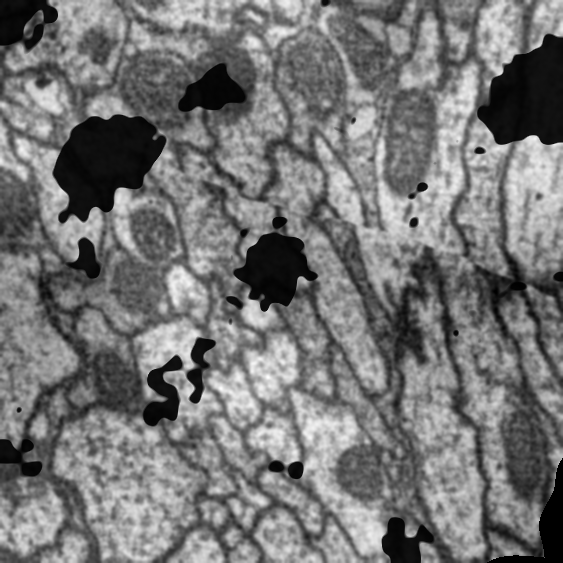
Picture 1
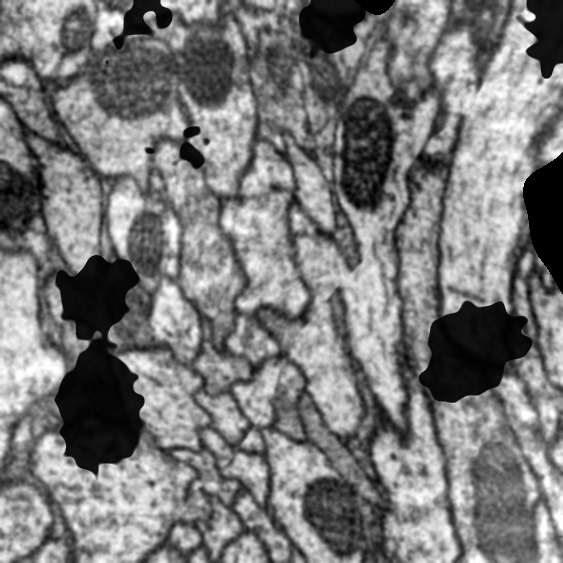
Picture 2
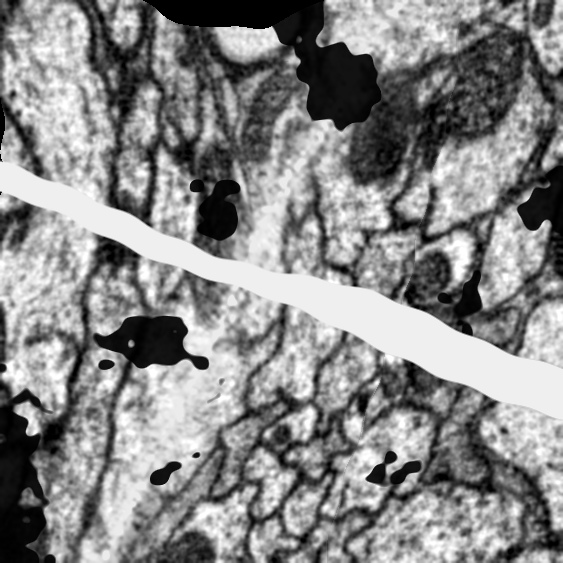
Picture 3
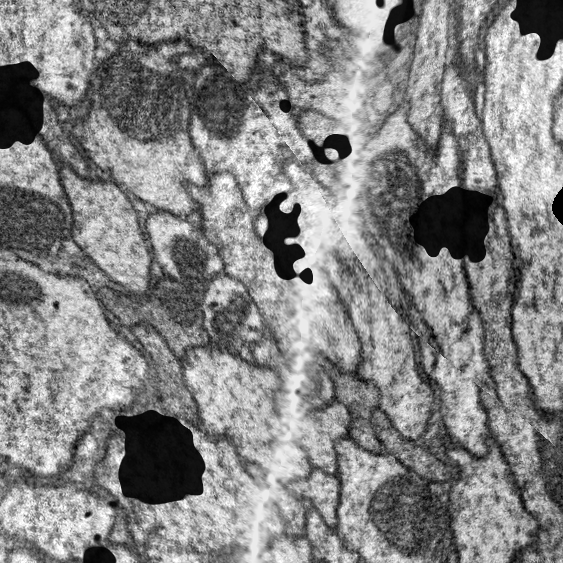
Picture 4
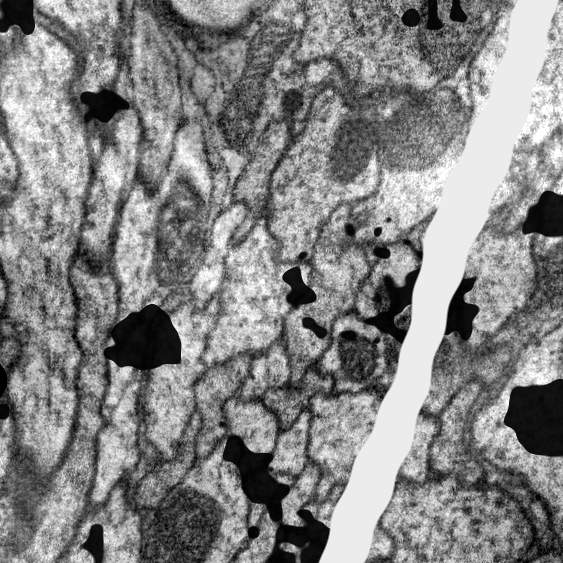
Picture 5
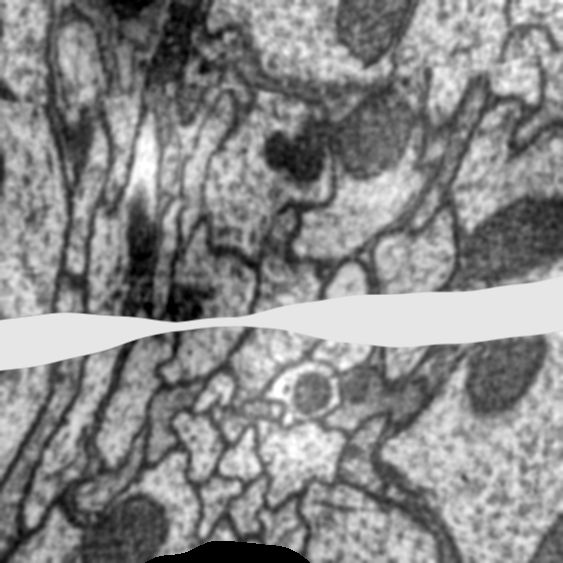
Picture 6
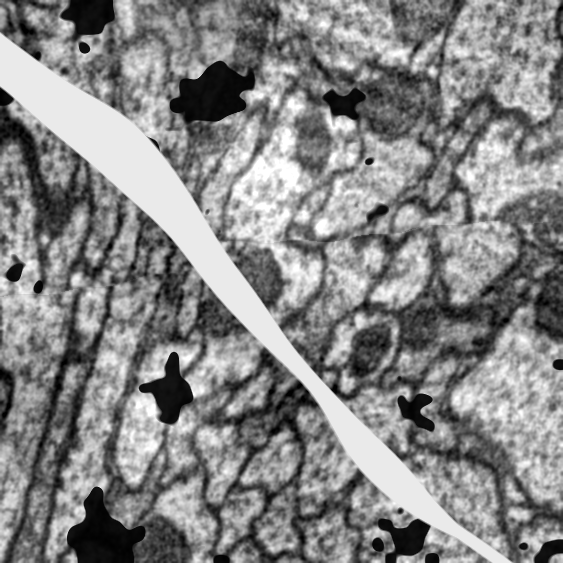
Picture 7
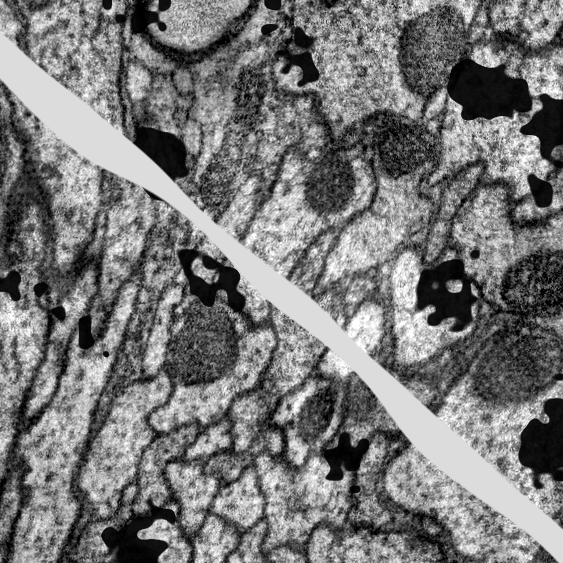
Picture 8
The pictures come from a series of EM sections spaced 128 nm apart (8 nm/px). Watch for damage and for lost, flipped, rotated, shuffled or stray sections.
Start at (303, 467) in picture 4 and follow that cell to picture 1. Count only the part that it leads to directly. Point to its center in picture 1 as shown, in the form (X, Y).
(242, 409)

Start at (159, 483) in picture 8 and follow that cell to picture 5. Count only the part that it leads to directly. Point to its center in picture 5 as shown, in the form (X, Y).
(219, 385)

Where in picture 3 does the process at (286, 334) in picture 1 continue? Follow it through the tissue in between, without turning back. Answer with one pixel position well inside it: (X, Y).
(278, 479)

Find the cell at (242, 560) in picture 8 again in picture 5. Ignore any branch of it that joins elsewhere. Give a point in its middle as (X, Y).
(290, 503)

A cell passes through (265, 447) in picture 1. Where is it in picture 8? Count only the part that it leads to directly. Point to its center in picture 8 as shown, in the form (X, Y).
(212, 545)

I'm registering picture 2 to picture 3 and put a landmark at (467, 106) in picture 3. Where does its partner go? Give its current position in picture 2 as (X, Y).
(144, 108)

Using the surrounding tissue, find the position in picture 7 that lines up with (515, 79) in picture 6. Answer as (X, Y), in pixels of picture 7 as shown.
(534, 80)

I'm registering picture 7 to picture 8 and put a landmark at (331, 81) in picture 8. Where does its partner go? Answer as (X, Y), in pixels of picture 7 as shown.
(319, 44)

